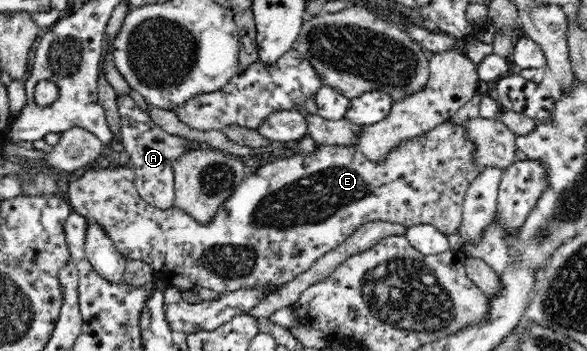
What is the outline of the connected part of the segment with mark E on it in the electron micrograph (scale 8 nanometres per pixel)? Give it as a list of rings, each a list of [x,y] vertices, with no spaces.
[[[449,121],[435,125],[431,131],[401,143],[399,147],[391,149],[391,153],[387,153],[387,157],[383,157],[381,161],[369,161],[364,157],[363,152],[355,145],[319,145],[315,149],[315,153],[307,153],[307,155],[297,155],[287,158],[281,158],[266,165],[259,165],[249,170],[246,177],[234,189],[234,193],[229,197],[221,207],[218,213],[207,222],[207,225],[201,225],[195,218],[184,213],[183,210],[178,208],[171,208],[161,210],[149,203],[146,203],[138,193],[135,186],[135,170],[129,165],[117,167],[115,169],[99,169],[99,170],[85,170],[85,174],[75,181],[69,182],[67,185],[66,199],[73,208],[73,212],[81,215],[86,220],[95,220],[100,227],[103,227],[104,232],[113,241],[115,248],[119,250],[120,254],[124,255],[126,260],[141,260],[147,262],[155,273],[155,278],[160,286],[175,287],[182,292],[188,290],[196,290],[201,287],[213,289],[220,293],[237,291],[237,289],[263,289],[274,285],[280,288],[284,283],[289,283],[295,279],[297,275],[307,271],[322,255],[330,252],[333,249],[339,248],[357,229],[360,225],[365,225],[370,221],[388,221],[395,222],[396,224],[404,225],[404,227],[411,228],[413,225],[429,224],[441,231],[443,234],[457,234],[461,228],[462,223],[462,208],[464,198],[471,183],[484,171],[484,167],[478,167],[473,162],[473,153],[475,153],[475,143],[469,136],[467,130],[460,125],[453,125]]]

